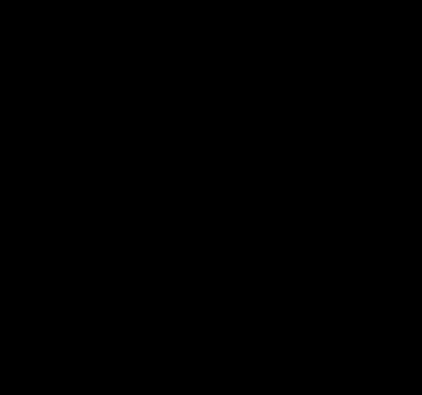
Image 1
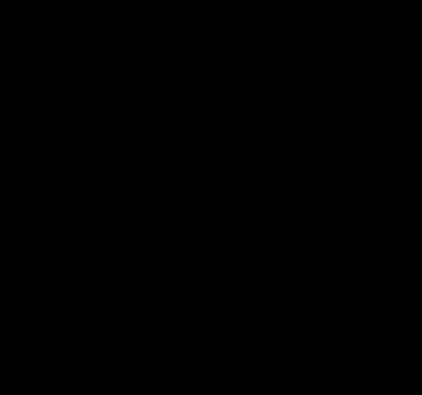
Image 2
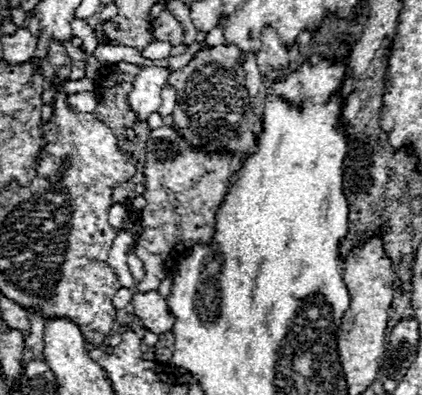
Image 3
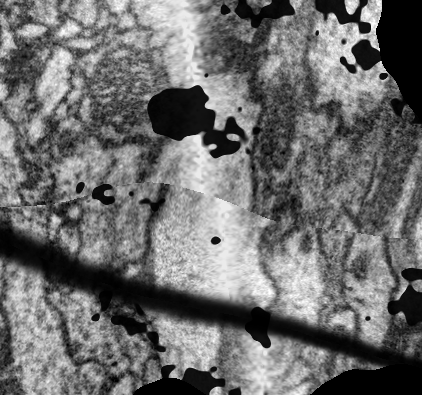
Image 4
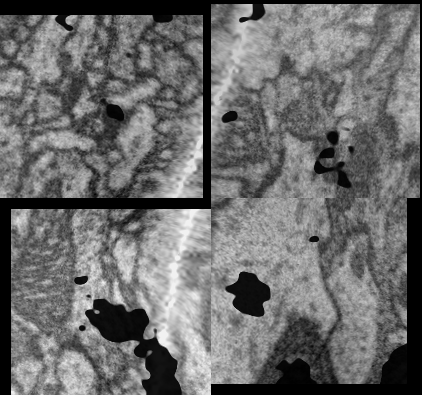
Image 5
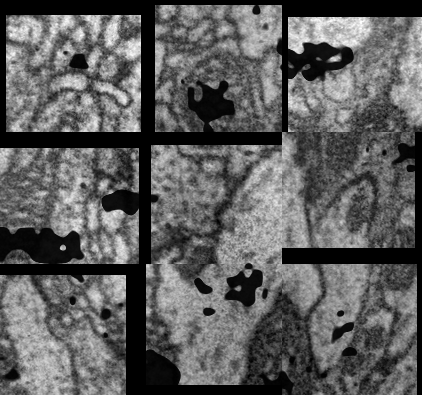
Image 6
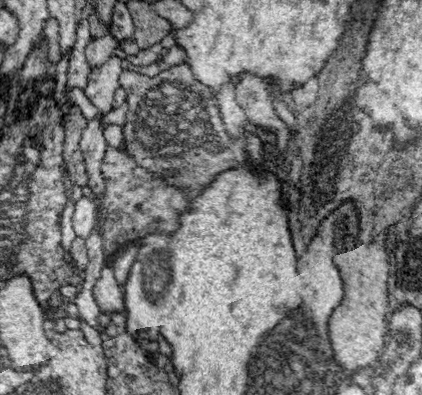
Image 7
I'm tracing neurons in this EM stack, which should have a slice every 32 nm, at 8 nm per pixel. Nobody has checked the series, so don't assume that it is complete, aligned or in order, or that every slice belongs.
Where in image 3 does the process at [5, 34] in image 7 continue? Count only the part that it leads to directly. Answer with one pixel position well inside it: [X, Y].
[18, 49]

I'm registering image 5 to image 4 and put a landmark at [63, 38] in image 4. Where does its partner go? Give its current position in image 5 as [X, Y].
[147, 97]

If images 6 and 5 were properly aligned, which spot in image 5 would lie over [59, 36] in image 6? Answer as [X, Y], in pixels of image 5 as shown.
[41, 91]

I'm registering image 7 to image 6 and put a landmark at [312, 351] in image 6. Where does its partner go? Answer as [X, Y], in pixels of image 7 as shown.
[335, 353]

